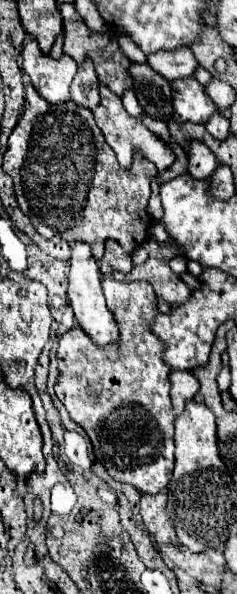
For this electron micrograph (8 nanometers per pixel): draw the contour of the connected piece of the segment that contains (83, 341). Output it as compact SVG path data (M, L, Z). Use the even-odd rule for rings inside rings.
M103 279L103 291L107 293L107 307L115 315L119 325L119 345L91 345L91 339L79 327L65 333L57 349L59 377L55 383L55 393L69 411L69 417L89 435L95 457L103 461L109 475L115 481L133 485L141 493L157 495L167 487L175 463L175 415L169 399L171 367L163 361L165 343L151 329L155 323L155 315L159 315L157 297L147 281L119 283L115 279Z

